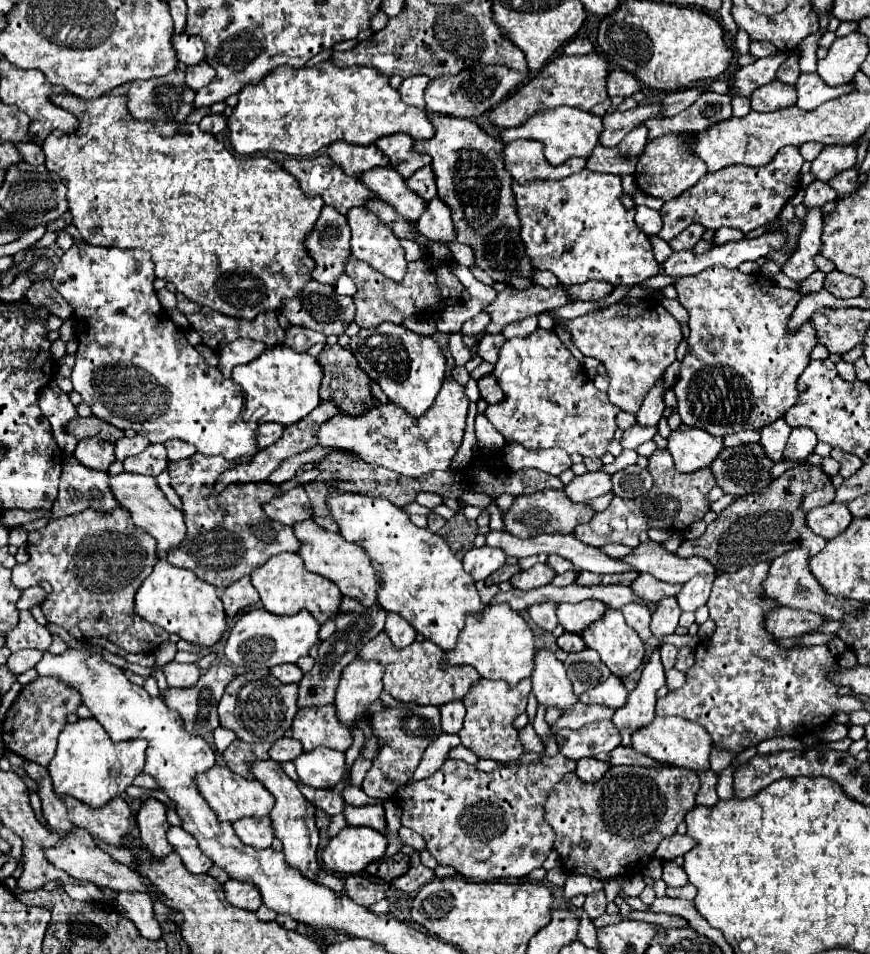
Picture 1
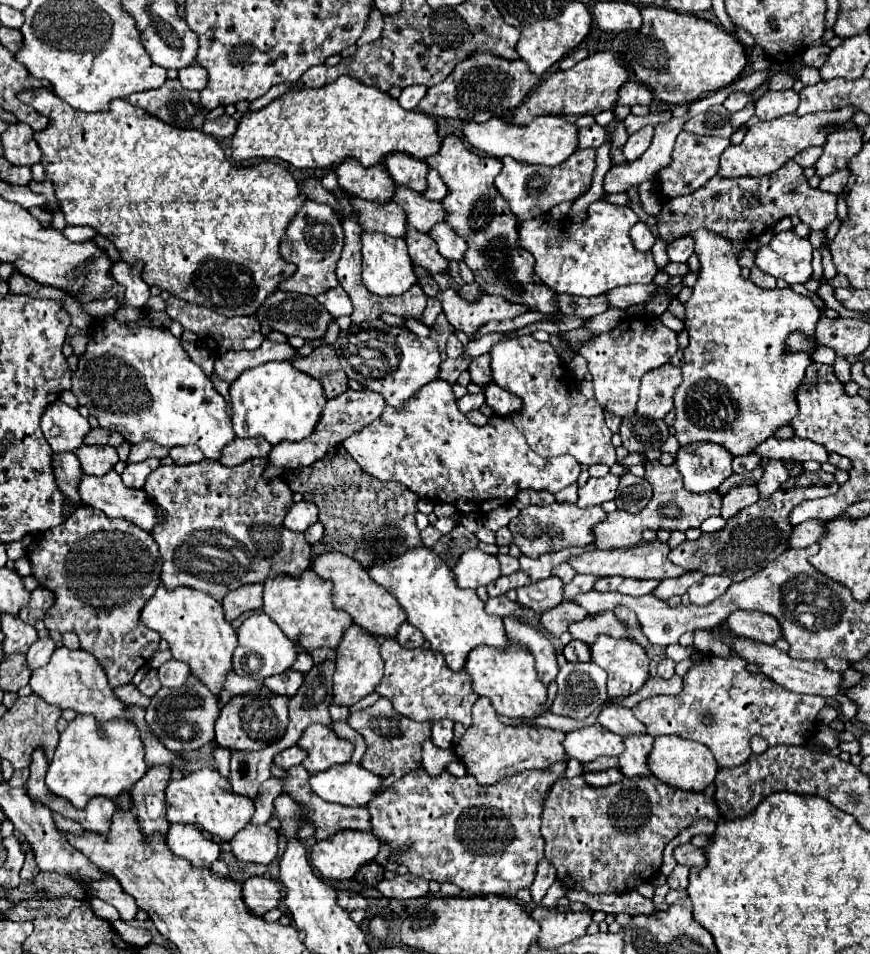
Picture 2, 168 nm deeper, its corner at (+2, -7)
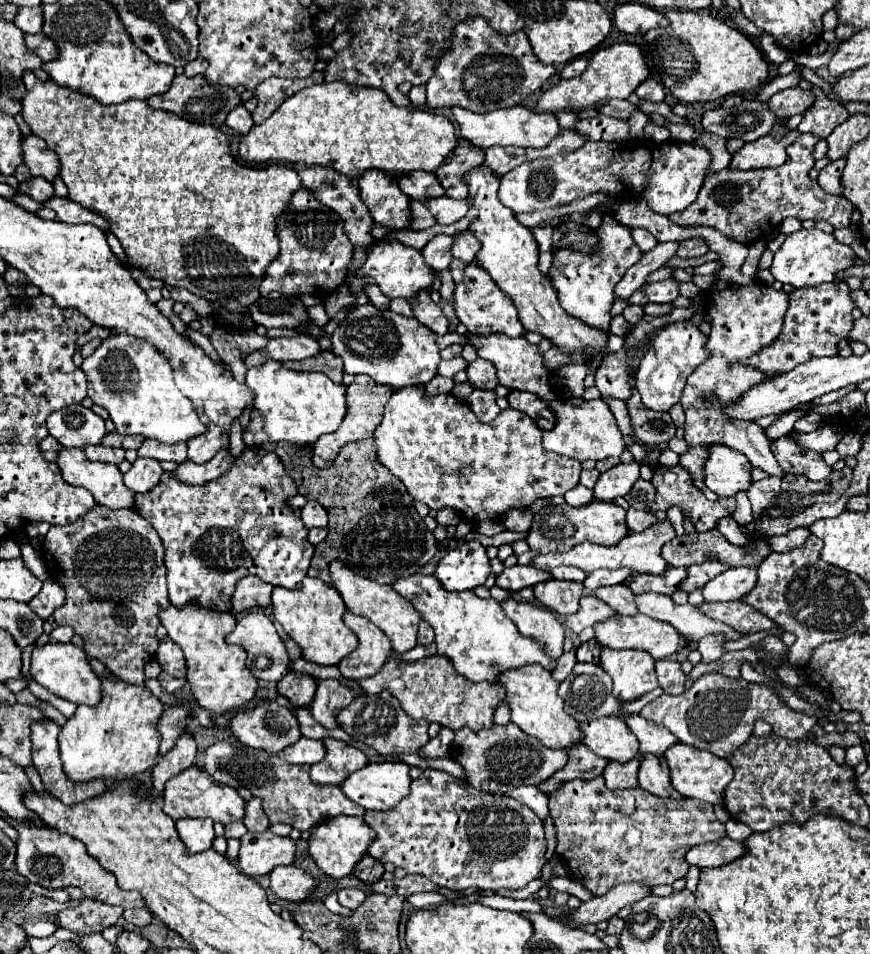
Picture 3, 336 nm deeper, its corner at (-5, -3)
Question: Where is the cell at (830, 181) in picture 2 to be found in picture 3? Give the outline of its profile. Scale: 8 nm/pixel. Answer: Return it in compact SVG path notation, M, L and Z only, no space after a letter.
M839 158L835 162L831 162L829 166L825 166L821 172L819 172L819 186L829 192L829 194L841 194L841 174L843 174L843 168L845 168L845 158Z

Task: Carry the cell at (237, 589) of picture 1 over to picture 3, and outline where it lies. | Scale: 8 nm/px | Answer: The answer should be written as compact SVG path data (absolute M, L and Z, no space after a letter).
M255 576L241 578L231 598L231 610L237 614L243 610L251 610L253 606L265 608L271 604L271 590L273 586L263 582L261 578L255 578Z

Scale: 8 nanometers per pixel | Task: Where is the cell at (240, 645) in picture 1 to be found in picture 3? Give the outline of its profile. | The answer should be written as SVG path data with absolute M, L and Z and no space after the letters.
M249 612L243 618L237 620L237 626L233 632L227 636L229 644L239 644L247 652L247 666L251 674L259 680L269 680L269 682L279 682L287 672L289 672L289 656L285 650L283 640L279 638L273 620L263 614L263 612Z

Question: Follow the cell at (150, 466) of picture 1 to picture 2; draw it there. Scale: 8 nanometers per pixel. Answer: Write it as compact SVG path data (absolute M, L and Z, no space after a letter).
M148 458L140 464L126 464L126 470L122 472L122 480L128 488L144 488L144 482L148 474L152 474L160 466L160 460Z

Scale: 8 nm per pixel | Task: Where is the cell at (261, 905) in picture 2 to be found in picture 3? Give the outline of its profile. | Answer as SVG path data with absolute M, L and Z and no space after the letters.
M279 866L271 874L271 892L287 902L303 902L311 896L317 880L297 866Z

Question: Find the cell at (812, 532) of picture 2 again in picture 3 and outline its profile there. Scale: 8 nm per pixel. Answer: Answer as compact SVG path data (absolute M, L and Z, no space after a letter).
M795 528L783 536L771 536L767 538L767 544L773 552L789 552L793 548L797 548L799 544L803 544L809 538L807 528Z

